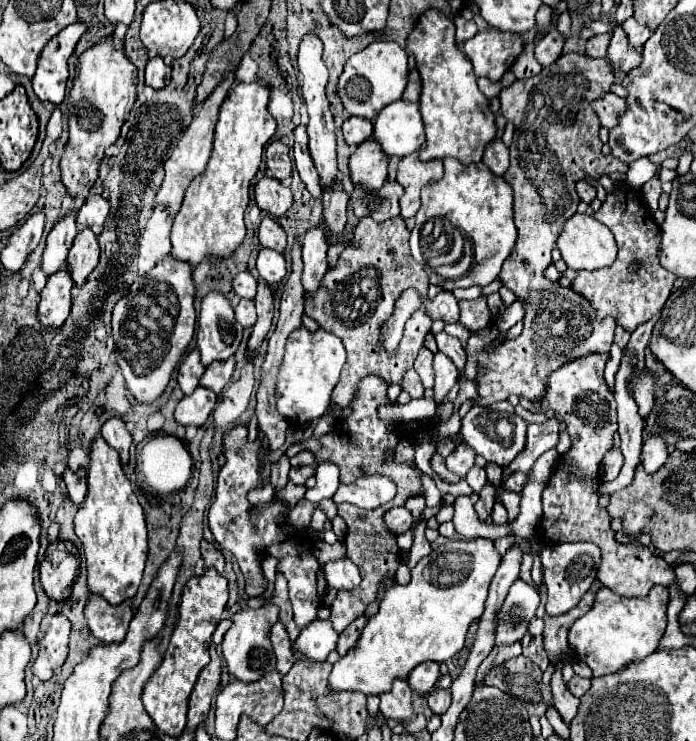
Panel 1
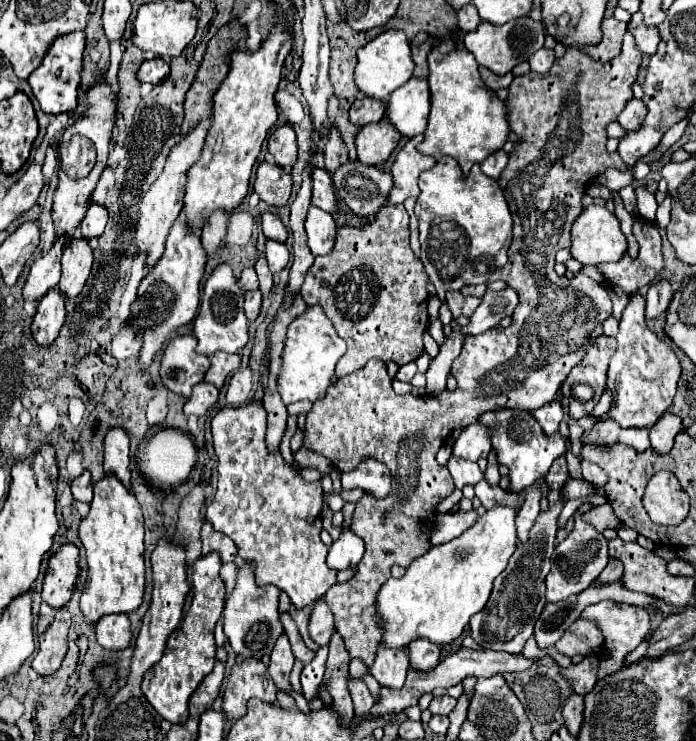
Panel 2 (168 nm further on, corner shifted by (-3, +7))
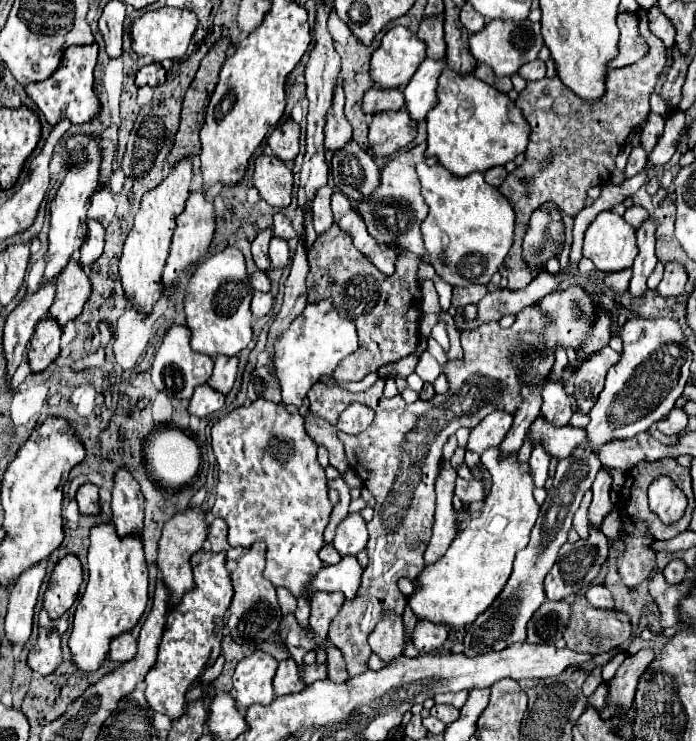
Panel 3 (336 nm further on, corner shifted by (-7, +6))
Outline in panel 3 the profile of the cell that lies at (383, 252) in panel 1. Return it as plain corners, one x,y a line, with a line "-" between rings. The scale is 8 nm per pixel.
332,225
324,235
316,237
316,243
308,249
310,273
306,277
308,301
332,299
342,317
348,317
358,327
360,347
352,355
340,361
334,375
340,383
362,381
368,373
376,373
382,365
396,363
410,355
418,345
418,325
420,321
412,315
420,315
420,283
416,277
418,257
404,251
398,255
396,273
386,277
380,273
354,245
348,233
338,225

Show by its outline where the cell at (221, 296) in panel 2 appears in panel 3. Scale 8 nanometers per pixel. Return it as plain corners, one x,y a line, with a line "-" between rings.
226,247
224,251
200,261
192,271
184,297
186,325
192,331
192,349
210,357
238,355
252,341
252,295
254,289
248,281
240,249

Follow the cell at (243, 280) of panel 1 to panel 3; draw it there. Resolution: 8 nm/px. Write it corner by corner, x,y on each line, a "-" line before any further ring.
256,271
256,273
252,273
252,277
250,277
250,283
252,283
252,287
256,289
256,291
270,291
270,279
266,277
266,273
264,271

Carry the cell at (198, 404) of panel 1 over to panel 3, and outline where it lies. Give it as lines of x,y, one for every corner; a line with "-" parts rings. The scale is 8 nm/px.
200,385
196,387
190,405
188,405
188,413
196,415
196,417
208,417
210,413
218,411
224,405
224,395
214,391
210,385

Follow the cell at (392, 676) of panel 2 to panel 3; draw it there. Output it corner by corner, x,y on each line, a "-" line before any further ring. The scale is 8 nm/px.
384,615
384,619
370,633
368,643
374,653
384,661
394,661
402,655
404,649
404,623
398,615

